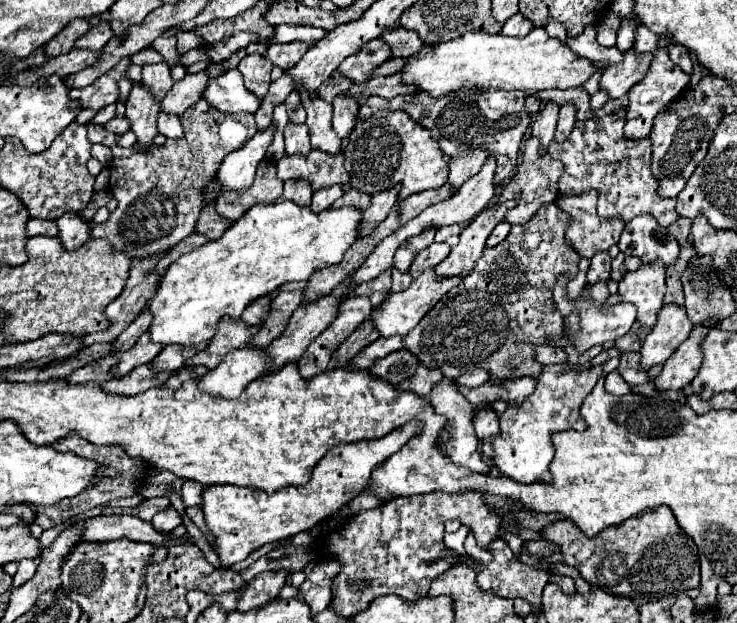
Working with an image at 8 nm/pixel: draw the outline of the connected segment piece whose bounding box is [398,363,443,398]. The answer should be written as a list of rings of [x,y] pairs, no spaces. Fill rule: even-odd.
[[[419,363],[413,378],[406,379],[398,386],[399,390],[412,391],[422,398],[426,398],[433,386],[443,378],[439,369],[429,369],[422,363]],[[419,386],[419,388],[417,388]]]

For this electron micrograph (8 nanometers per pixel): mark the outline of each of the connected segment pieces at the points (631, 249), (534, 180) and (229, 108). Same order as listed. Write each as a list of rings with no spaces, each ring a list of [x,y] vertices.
[[[649,214],[637,216],[625,224],[619,250],[627,256],[637,256],[643,264],[663,260],[665,270],[669,270],[679,256],[677,240]]]
[[[529,138],[525,144],[525,152],[521,156],[521,164],[517,166],[517,174],[513,176],[515,182],[515,190],[513,190],[513,198],[517,200],[515,208],[511,208],[505,216],[505,222],[509,224],[527,224],[541,206],[555,202],[555,198],[559,196],[557,190],[557,180],[563,174],[563,164],[559,160],[549,158],[547,154],[541,156],[539,154],[539,140],[537,138]]]
[[[235,68],[225,70],[221,76],[209,78],[209,84],[205,86],[201,98],[209,100],[209,104],[219,112],[229,112],[229,114],[231,112],[255,114],[261,104],[259,98],[243,86],[241,74]]]

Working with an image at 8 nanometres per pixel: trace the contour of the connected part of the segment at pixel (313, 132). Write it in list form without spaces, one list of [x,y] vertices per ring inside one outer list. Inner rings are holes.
[[[301,92],[301,102],[307,110],[307,126],[311,136],[311,148],[327,154],[341,152],[341,138],[331,128],[331,104],[317,98],[317,94]]]

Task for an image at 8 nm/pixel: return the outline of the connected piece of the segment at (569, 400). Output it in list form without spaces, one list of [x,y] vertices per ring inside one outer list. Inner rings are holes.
[[[545,366],[537,378],[535,392],[523,404],[509,404],[507,412],[499,416],[501,434],[483,440],[483,454],[495,462],[503,476],[509,476],[521,484],[531,484],[539,480],[549,480],[549,464],[553,460],[551,434],[561,430],[583,430],[585,424],[579,418],[579,406],[585,396],[593,390],[597,378],[601,376],[601,366],[587,368],[581,372],[571,372],[567,366]]]

